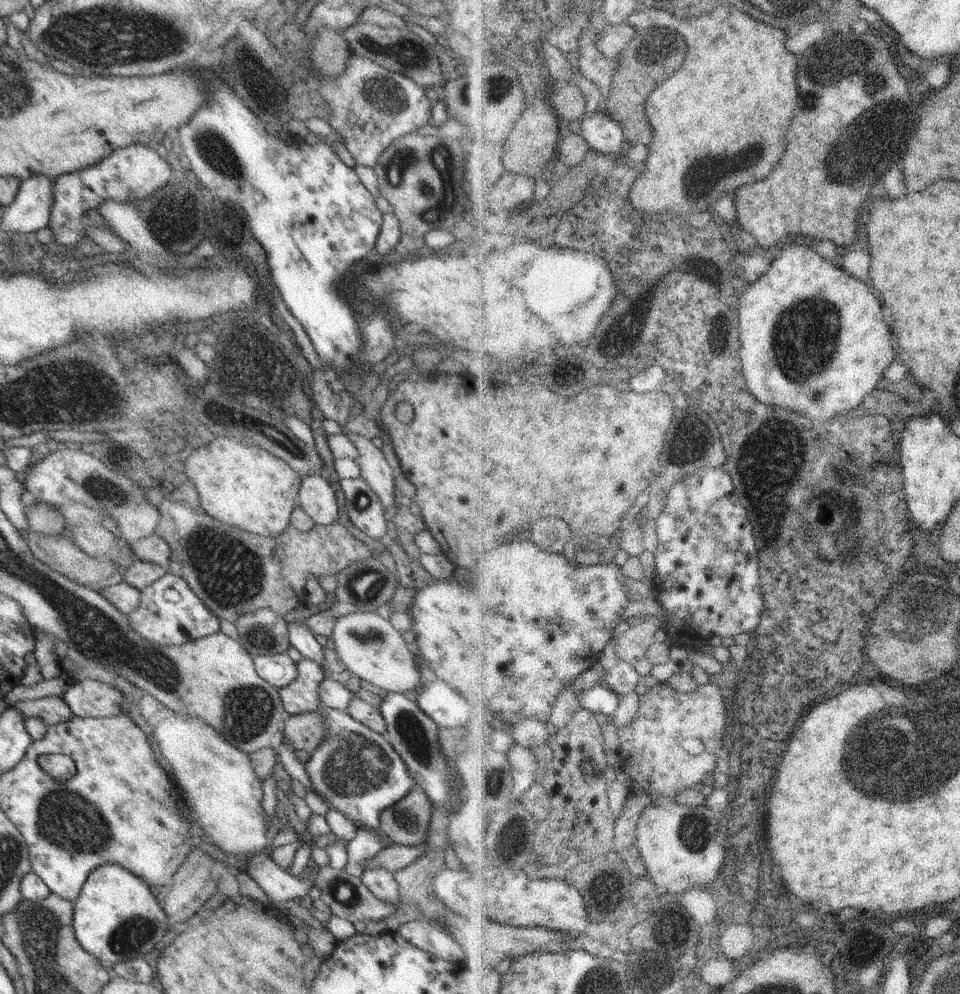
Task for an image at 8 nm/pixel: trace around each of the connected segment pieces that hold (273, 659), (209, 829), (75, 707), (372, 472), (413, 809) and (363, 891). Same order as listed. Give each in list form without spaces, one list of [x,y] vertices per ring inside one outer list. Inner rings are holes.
[[[288,653],[258,655],[255,659],[256,672],[260,678],[276,688],[284,688],[299,677],[297,663]]]
[[[163,710],[151,723],[155,726],[156,744],[172,767],[172,776],[184,792],[191,816],[203,832],[202,837],[223,852],[238,858],[247,857],[247,873],[273,903],[306,896],[313,884],[292,876],[288,869],[283,870],[269,854],[272,838],[268,836],[270,817],[262,808],[263,780],[256,776],[249,754],[234,748],[199,718],[175,716]]]
[[[92,680],[70,681],[63,699],[71,712],[79,717],[116,716],[123,702],[124,694],[117,688]]]
[[[347,432],[350,442],[358,450],[358,466],[361,477],[367,482],[374,494],[383,504],[383,508],[394,508],[399,503],[394,470],[383,449],[377,448],[371,440],[362,435]]]
[[[415,783],[410,794],[396,808],[388,808],[380,816],[378,830],[394,844],[418,846],[426,842],[432,817],[432,802],[424,789]]]
[[[332,867],[328,868],[328,872],[328,892],[322,891],[320,898],[330,908],[333,916],[355,923],[363,920],[383,920],[396,912],[398,906],[378,900],[362,883],[361,877],[341,869],[332,870]],[[336,882],[347,883],[339,885],[334,893]]]

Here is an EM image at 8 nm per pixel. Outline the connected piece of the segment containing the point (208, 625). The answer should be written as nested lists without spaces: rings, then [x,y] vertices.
[[[183,580],[170,588],[151,594],[144,604],[128,615],[128,624],[141,639],[159,647],[176,647],[184,642],[199,642],[220,630],[219,618],[200,600],[199,596]]]

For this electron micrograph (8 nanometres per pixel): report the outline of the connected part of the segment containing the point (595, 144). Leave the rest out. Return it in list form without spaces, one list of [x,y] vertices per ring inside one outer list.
[[[604,108],[586,116],[581,128],[581,135],[588,140],[592,150],[623,157],[629,145],[624,128]]]

